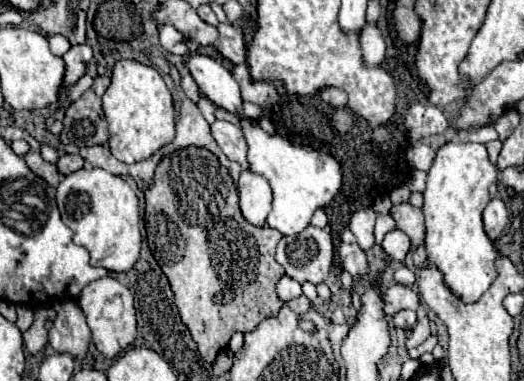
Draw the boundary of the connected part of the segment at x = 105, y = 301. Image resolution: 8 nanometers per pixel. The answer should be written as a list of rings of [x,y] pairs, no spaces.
[[[107,275],[97,281],[91,281],[79,293],[77,305],[81,307],[81,311],[87,317],[87,325],[91,327],[91,333],[93,333],[93,343],[105,357],[113,359],[115,355],[119,355],[123,349],[127,349],[135,341],[137,321],[135,321],[133,297],[131,297],[131,291],[117,279]]]

